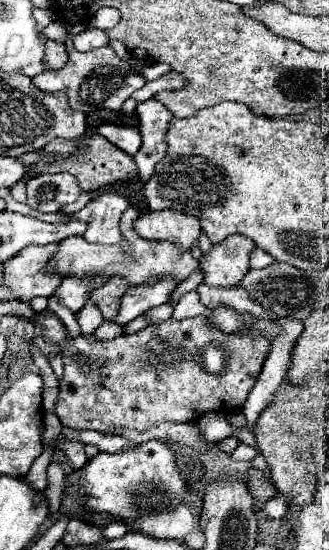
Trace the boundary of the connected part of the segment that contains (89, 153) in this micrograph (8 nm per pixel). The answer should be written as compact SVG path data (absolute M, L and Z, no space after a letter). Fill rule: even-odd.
M97 132L91 134L85 152L77 150L77 146L81 142L83 142L81 138L73 140L73 142L69 142L69 140L53 140L53 144L47 144L47 150L19 156L19 160L25 160L25 164L29 164L29 176L53 174L53 172L69 172L79 180L79 186L83 190L97 190L97 188L103 188L103 186L119 182L119 180L137 178L137 166L135 166L133 156L129 156L127 152L123 152L121 148L111 144L101 134L97 134Z

